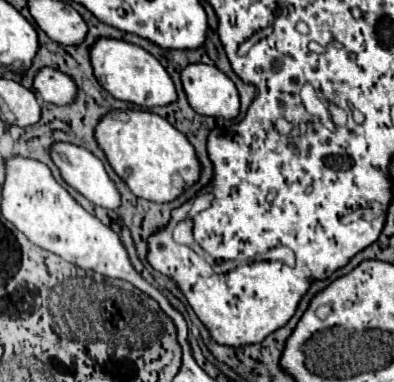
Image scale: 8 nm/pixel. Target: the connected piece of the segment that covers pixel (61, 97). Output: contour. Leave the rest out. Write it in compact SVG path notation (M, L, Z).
M42 68L34 78L34 88L44 102L56 106L68 106L78 96L76 82L54 68Z

